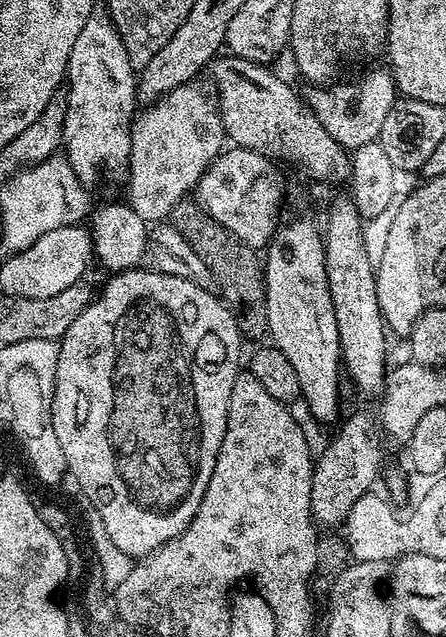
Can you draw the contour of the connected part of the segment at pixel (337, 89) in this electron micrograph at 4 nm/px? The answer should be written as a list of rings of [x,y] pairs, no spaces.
[[[388,69],[385,70],[373,70],[358,82],[338,81],[328,88],[317,88],[313,95],[308,95],[309,109],[346,151],[358,150],[363,144],[380,139],[383,120],[387,120],[387,112],[391,112],[394,102],[399,98],[397,79]]]

